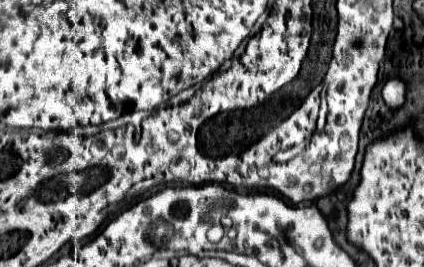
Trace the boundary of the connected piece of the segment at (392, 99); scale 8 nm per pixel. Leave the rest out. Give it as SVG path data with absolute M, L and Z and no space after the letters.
M399 77L397 79L387 79L383 89L381 89L381 95L385 97L383 101L387 103L387 107L397 109L405 103L405 83Z

